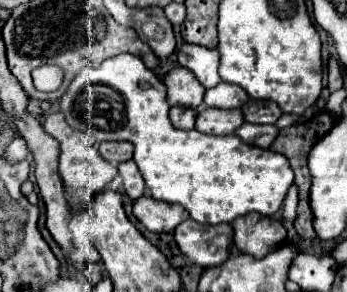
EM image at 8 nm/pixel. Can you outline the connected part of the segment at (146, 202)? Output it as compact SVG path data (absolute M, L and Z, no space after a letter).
M143 195L133 203L133 215L153 233L171 233L179 223L189 219L183 207L159 203L149 195Z

